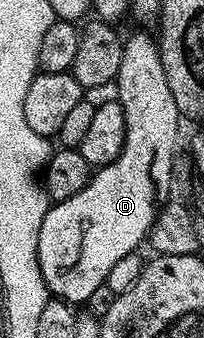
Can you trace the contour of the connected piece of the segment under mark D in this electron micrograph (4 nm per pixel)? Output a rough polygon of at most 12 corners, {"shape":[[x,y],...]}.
{"shape":[[159,42],[121,43],[119,156],[53,202],[37,259],[85,302],[136,254],[173,174],[183,116]]}

